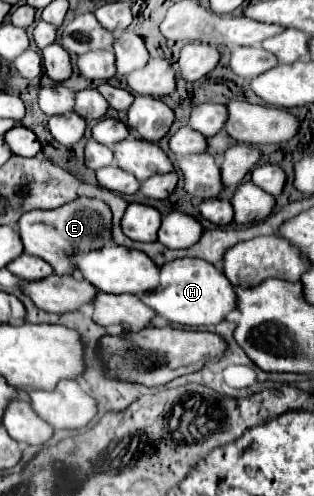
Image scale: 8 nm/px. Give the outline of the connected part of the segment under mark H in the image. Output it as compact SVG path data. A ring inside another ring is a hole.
M180 258L166 262L160 268L160 284L154 292L140 294L140 300L156 312L156 316L182 326L210 326L218 324L226 312L236 308L234 286L222 272L200 258Z

